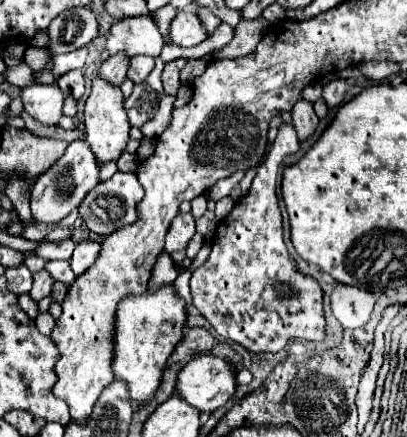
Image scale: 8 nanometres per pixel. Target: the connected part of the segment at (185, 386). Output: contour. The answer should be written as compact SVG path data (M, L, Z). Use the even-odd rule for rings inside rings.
M218 356L192 358L176 378L176 394L198 412L214 412L224 406L236 390L234 368Z

